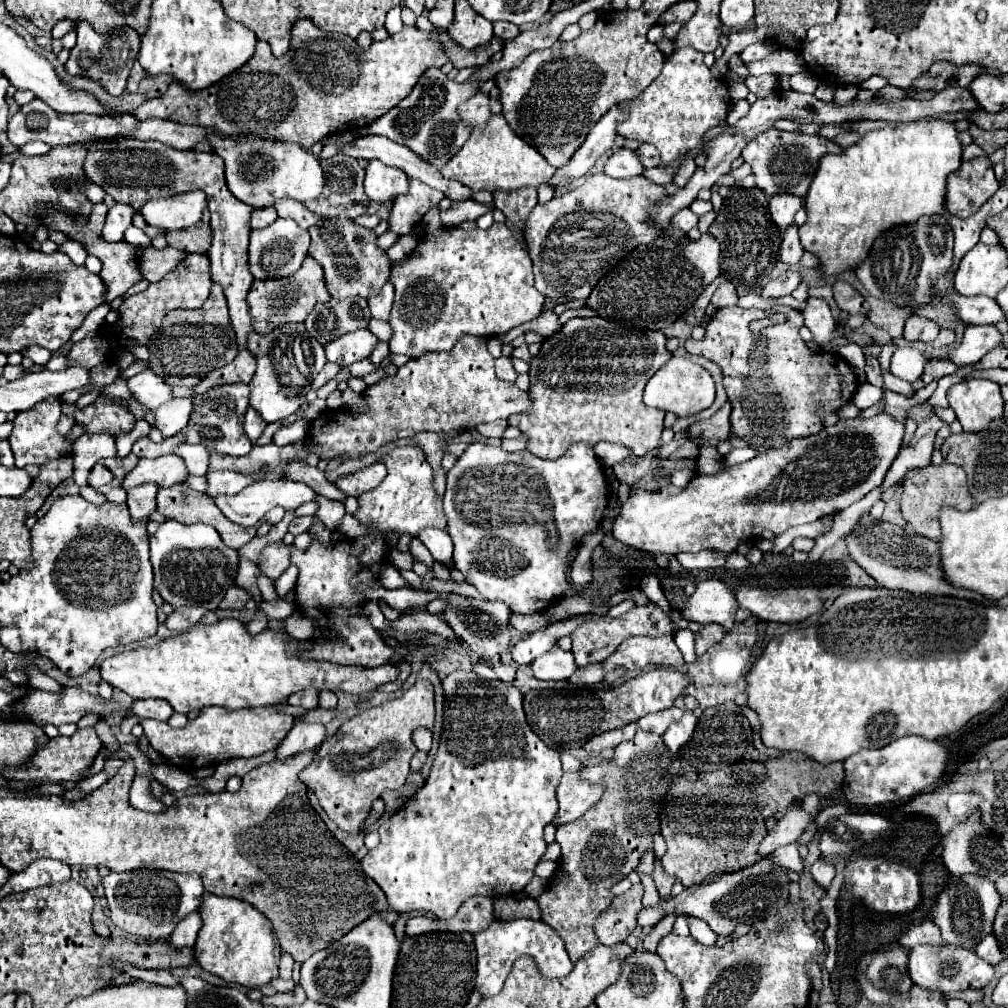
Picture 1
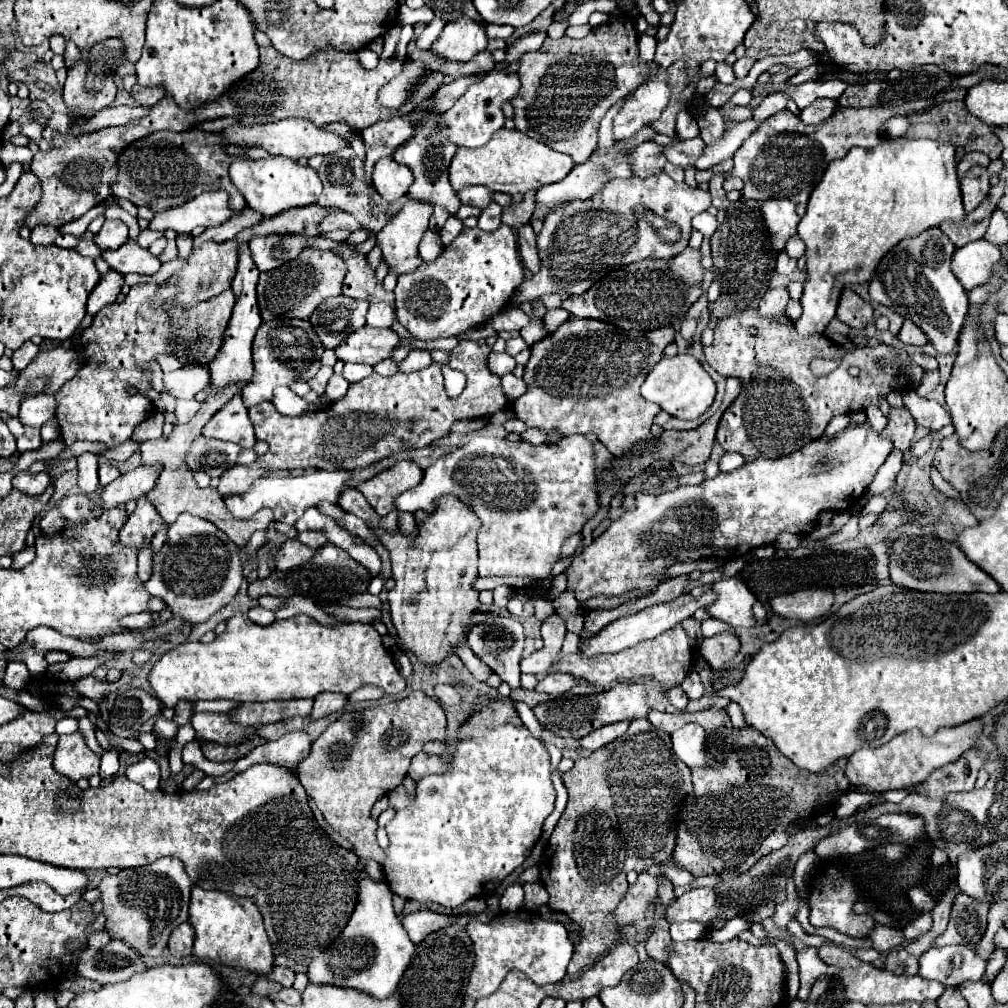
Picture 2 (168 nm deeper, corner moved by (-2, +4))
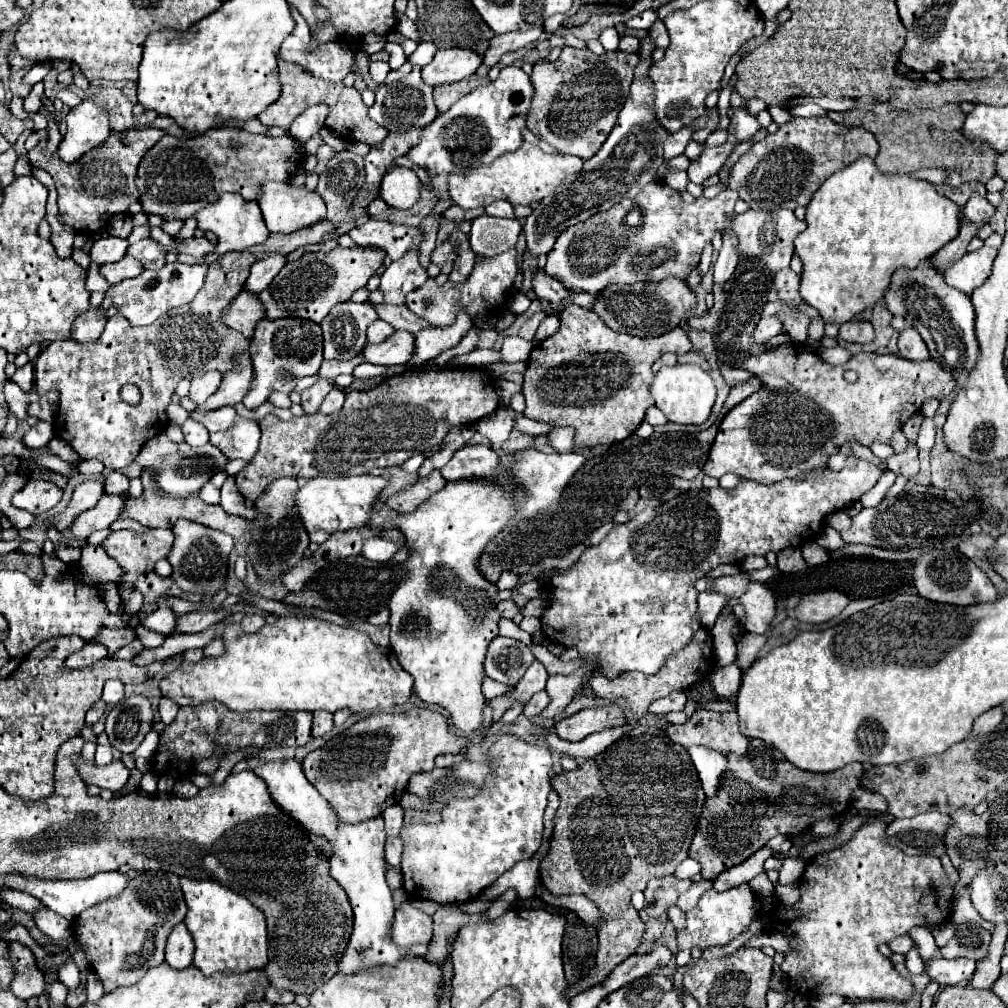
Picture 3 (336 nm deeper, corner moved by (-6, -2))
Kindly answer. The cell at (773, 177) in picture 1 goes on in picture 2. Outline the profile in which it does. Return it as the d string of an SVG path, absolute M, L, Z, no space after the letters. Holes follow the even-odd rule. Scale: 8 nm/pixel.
M908 105L896 109L868 107L868 109L842 109L838 107L830 119L818 125L804 125L798 115L782 109L760 123L758 131L752 133L734 155L732 175L744 179L742 195L746 199L768 201L768 199L788 199L792 203L806 203L814 187L820 183L828 163L842 159L854 145L876 147L876 131L880 125L894 117L906 115Z

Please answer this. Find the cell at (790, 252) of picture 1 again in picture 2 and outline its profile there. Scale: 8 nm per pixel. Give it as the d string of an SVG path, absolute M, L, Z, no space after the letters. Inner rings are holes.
M782 251L782 253L778 255L778 261L776 261L776 273L780 273L780 275L790 275L794 269L796 269L796 259L790 259L790 257L786 255L786 251Z

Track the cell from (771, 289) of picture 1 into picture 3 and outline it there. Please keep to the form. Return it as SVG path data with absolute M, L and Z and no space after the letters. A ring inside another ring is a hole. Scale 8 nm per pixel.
M768 315L768 317L762 317L756 325L756 331L754 331L754 341L756 343L766 343L768 339L776 337L782 333L782 321L778 315Z

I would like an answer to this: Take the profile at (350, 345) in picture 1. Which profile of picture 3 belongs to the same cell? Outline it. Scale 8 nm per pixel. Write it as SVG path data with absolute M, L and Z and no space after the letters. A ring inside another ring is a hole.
M394 331L392 337L382 343L368 343L362 349L362 357L374 365L406 365L408 357L412 357L414 335L408 331Z

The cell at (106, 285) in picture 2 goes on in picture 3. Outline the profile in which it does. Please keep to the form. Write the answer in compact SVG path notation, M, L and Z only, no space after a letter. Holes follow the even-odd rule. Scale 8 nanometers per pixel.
M90 307L86 313L82 313L80 317L76 317L76 325L72 325L72 337L76 341L94 341L100 337L100 333L106 327L106 311L102 307Z

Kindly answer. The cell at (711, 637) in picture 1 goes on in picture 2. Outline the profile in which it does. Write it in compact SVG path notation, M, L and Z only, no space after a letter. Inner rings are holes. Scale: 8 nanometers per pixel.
M720 633L700 643L700 655L708 661L708 665L714 671L724 671L724 663L728 663L728 659L732 659L732 655L736 655L738 649L740 641L730 633Z

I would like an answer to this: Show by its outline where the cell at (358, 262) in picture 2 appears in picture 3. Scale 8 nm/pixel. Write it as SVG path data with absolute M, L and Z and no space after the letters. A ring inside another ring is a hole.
M374 303L372 305L378 313L380 319L388 321L394 329L404 329L408 333L418 333L420 329L424 327L430 327L430 325L424 325L424 321L420 321L420 317L416 317L406 305L382 305L382 303Z

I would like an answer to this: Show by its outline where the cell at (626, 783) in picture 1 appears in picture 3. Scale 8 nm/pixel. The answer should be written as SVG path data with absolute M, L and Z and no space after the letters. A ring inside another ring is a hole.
M646 725L628 729L620 741L610 745L604 753L588 759L576 771L562 771L552 779L552 787L560 795L560 807L556 811L550 853L540 863L540 881L552 895L586 895L596 903L602 921L598 925L596 965L576 985L566 987L564 997L570 999L604 981L616 965L636 953L642 941L644 923L632 907L630 895L644 889L652 877L672 875L676 865L688 857L688 847L706 795L684 747L670 741L662 729Z

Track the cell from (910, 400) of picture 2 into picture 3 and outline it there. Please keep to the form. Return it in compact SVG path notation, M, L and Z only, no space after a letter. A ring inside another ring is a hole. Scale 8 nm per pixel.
M924 417L924 423L920 427L920 433L918 433L918 449L920 451L930 451L934 447L934 439L936 439L936 423L932 417Z

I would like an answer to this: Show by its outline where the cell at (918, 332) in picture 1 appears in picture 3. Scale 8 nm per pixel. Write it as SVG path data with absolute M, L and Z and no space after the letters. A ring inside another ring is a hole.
M904 329L898 337L898 353L910 361L924 361L930 357L920 333L916 329Z

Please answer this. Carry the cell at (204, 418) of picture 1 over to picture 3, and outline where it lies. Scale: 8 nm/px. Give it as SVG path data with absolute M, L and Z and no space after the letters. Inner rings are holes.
M242 415L236 417L232 427L226 431L210 433L210 443L216 445L228 459L246 459L250 461L258 451L260 427L256 421L246 419Z

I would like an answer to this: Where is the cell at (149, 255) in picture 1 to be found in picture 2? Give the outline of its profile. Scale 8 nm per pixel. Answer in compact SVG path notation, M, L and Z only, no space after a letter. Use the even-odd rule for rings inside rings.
M124 243L118 251L104 251L102 259L116 273L140 273L154 275L160 269L160 259L154 257L148 249L142 249L138 243Z

